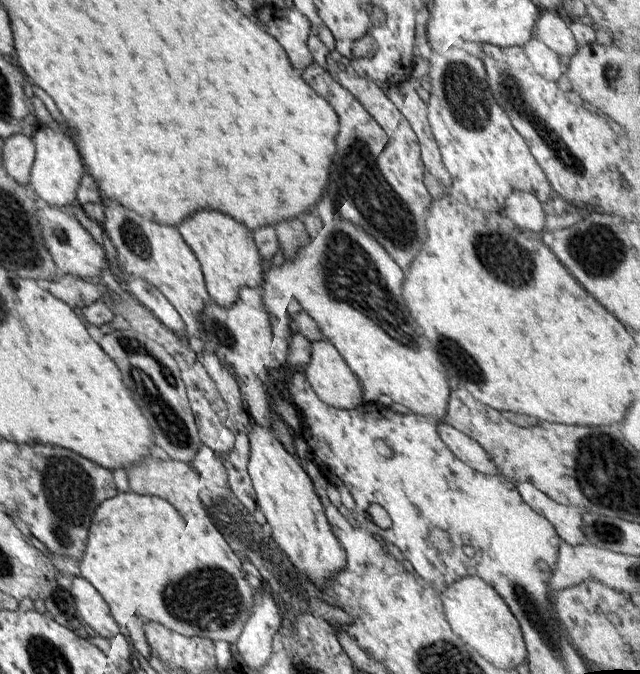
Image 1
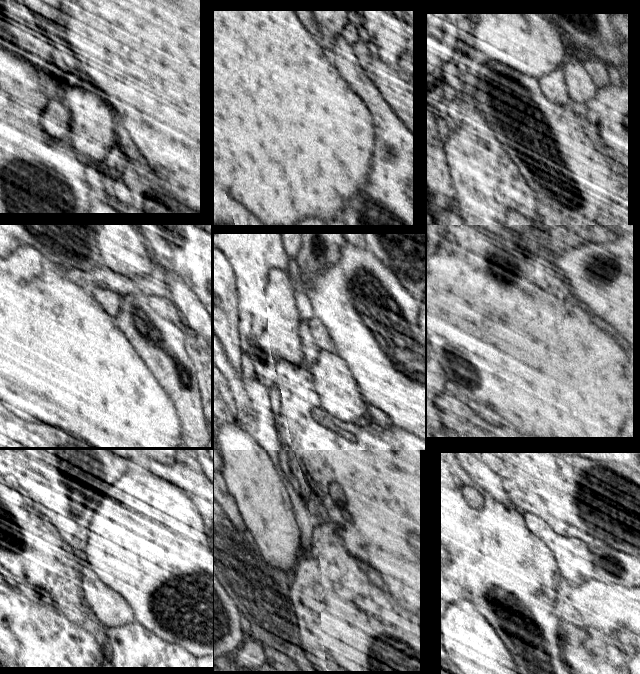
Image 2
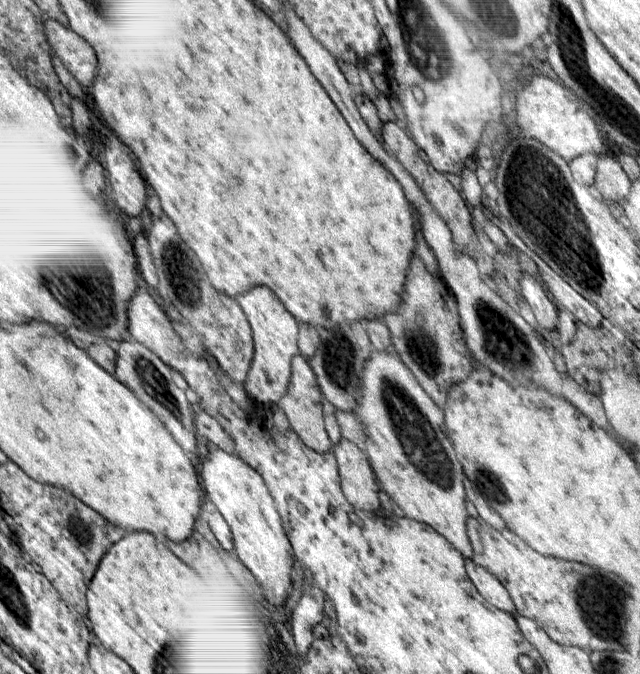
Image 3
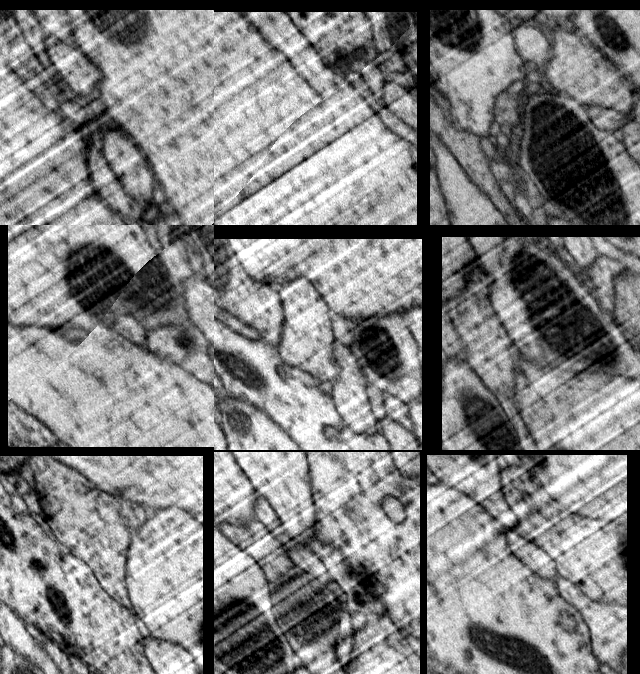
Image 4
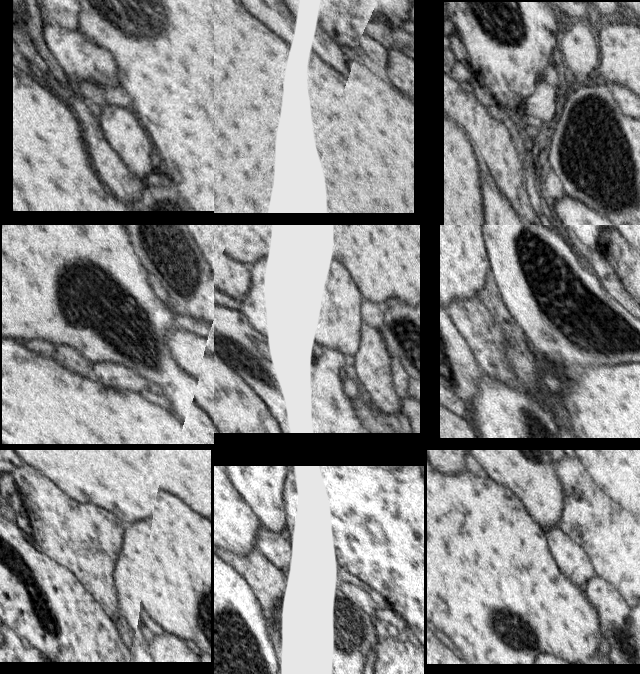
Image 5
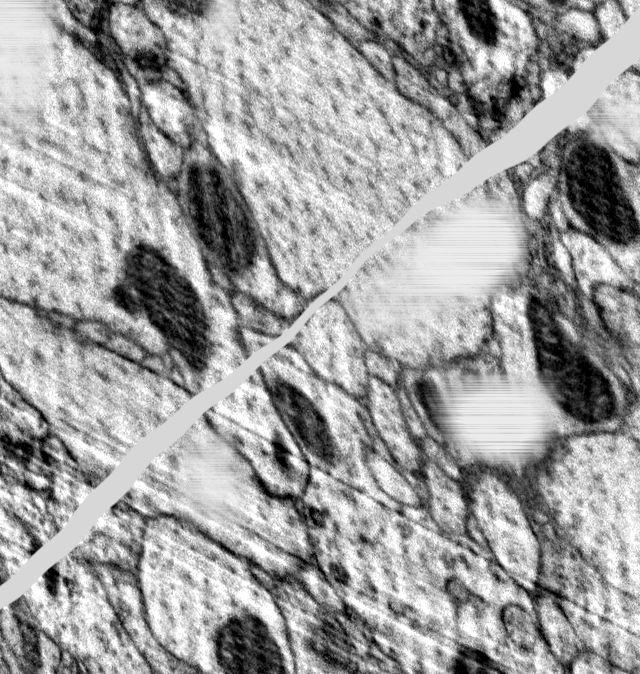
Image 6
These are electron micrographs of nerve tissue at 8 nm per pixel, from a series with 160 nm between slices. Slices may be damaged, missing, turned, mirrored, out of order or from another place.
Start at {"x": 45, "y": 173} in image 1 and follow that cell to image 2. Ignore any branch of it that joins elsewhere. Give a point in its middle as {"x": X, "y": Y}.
{"x": 93, "y": 131}

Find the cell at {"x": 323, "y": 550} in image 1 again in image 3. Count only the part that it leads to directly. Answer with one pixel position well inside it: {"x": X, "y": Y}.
{"x": 233, "y": 488}

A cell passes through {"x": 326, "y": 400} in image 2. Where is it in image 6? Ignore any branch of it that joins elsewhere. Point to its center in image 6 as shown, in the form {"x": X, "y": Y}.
{"x": 449, "y": 506}

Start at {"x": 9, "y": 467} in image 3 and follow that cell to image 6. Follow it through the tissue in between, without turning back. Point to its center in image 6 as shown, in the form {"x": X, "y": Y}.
{"x": 103, "y": 529}

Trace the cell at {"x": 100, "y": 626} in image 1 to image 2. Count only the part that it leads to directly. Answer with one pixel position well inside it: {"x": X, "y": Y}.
{"x": 111, "y": 610}

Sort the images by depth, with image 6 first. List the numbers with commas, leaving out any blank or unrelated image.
6, 5, 4, 3, 2, 1

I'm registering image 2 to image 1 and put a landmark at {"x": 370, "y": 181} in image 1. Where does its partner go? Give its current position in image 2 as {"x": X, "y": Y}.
{"x": 366, "y": 192}

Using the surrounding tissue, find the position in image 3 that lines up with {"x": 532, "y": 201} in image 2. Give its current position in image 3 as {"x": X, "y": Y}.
{"x": 553, "y": 284}

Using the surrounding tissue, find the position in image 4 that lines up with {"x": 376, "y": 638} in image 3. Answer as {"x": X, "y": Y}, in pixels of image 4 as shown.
{"x": 413, "y": 594}

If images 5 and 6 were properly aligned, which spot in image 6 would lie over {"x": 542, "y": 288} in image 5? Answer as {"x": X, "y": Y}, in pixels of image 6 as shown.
{"x": 538, "y": 341}

